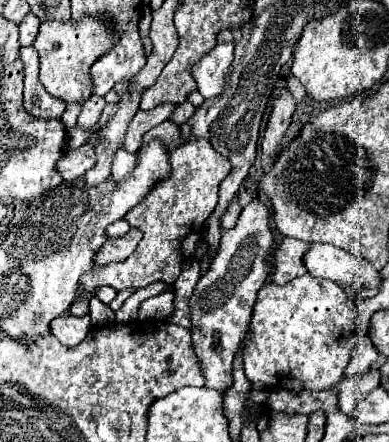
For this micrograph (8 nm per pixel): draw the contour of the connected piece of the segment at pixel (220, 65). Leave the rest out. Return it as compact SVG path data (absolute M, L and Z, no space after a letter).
M216 44L216 48L206 54L198 64L194 64L192 74L198 84L198 92L204 98L216 98L226 88L226 72L234 58L234 44Z

